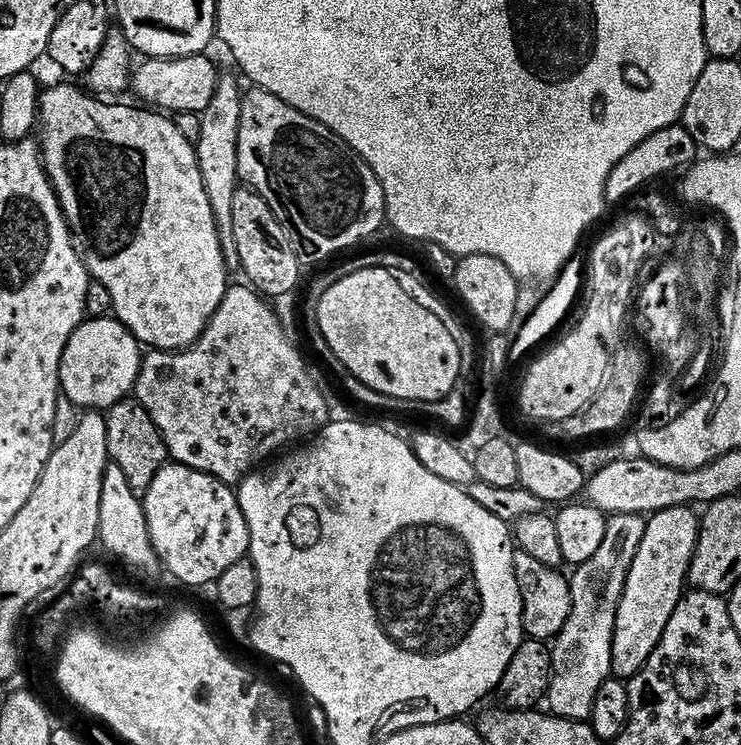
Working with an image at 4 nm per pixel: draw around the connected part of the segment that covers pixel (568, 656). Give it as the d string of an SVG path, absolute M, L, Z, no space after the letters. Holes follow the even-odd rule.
M618 560L607 566L608 576L601 596L600 572L596 566L595 563L589 562L579 565L573 571L576 573L571 573L573 605L570 618L563 630L553 639L549 651L553 676L549 679L546 704L553 715L565 720L587 721L591 717L598 690L612 673L613 632L617 626L618 606L625 590L629 565L624 560ZM598 598L598 604L590 605Z

